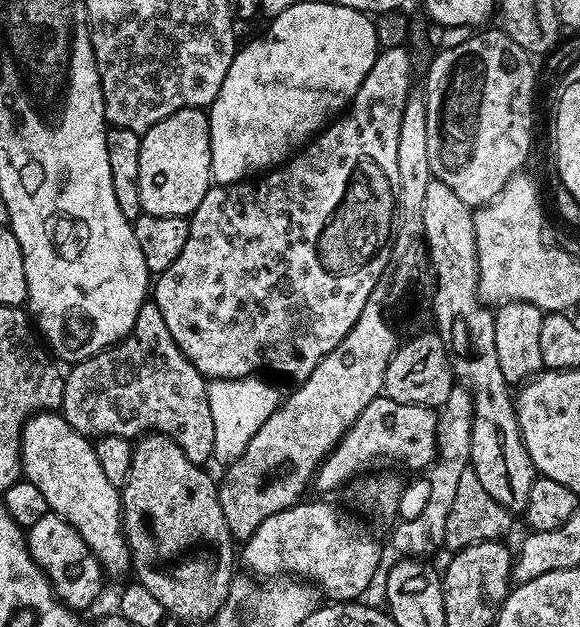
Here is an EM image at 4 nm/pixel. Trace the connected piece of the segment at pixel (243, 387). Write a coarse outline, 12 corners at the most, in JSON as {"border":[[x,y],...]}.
{"border":[[261,378],[208,383],[213,458],[243,456],[283,401]]}

